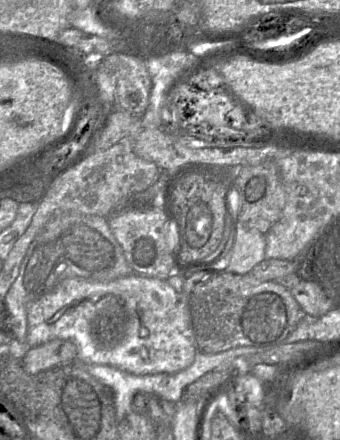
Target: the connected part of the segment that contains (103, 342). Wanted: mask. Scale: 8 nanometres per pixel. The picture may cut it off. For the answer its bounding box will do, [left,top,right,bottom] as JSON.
[27,273,196,375]

